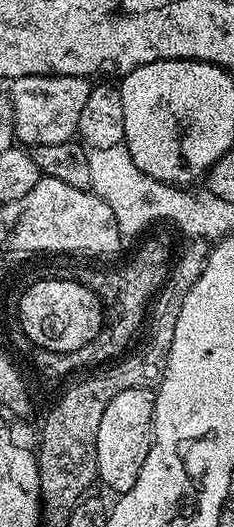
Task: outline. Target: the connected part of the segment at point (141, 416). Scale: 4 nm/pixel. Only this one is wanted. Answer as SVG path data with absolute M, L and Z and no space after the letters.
M149 389L121 391L109 399L109 407L101 415L101 427L97 427L97 471L98 480L104 481L115 495L122 495L137 483L141 467L149 455L153 440L151 425L155 422L155 393Z

